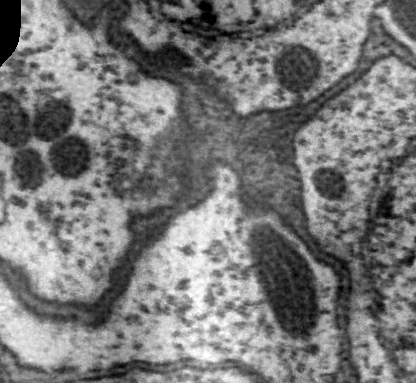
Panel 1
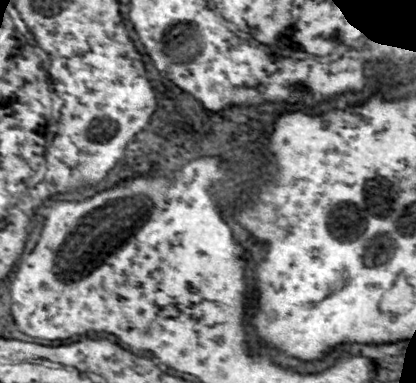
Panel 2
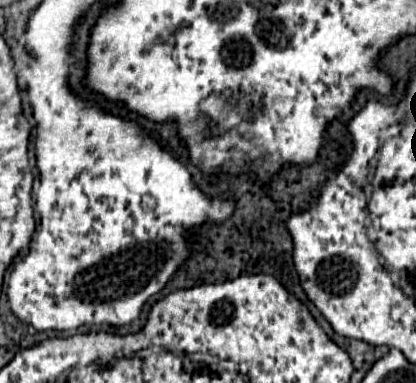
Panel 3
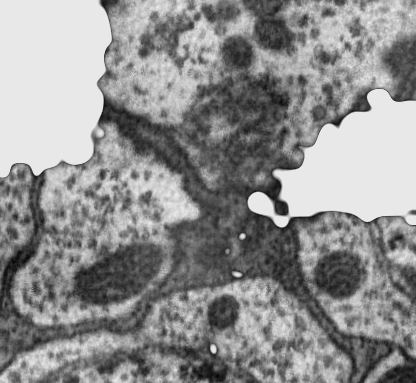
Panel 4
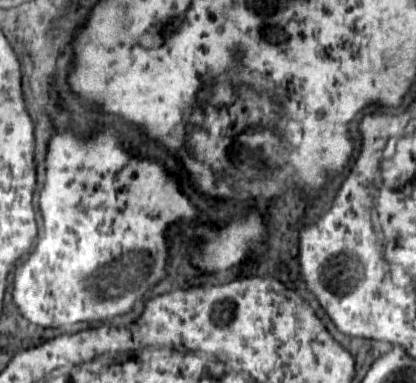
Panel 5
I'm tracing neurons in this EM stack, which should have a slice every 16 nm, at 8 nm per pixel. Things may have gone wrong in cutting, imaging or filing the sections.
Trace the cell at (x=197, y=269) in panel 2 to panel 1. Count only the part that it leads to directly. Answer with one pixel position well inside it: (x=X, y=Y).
(x=226, y=280)

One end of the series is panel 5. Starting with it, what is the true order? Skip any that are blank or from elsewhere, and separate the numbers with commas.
5, 4, 3, 1, 2

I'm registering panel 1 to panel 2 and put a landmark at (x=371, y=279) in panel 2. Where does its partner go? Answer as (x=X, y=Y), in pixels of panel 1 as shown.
(x=22, y=197)

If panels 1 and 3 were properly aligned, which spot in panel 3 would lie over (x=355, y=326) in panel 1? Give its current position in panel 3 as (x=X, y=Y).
(x=80, y=344)

